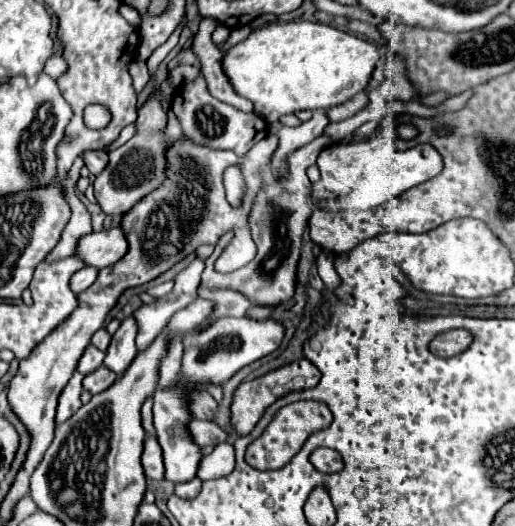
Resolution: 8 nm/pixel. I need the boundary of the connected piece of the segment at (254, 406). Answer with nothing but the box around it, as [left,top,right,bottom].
[230,359,320,437]

